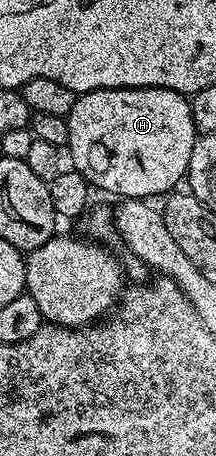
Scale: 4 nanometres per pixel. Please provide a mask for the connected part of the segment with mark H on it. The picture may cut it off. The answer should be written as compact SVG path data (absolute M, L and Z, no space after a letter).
M168 89L89 91L76 96L73 111L69 111L66 119L69 139L65 149L71 152L74 172L80 173L96 190L116 193L119 199L155 199L153 197L158 193L170 194L178 186L175 184L187 176L189 155L193 155L197 134L193 127L191 102L182 93Z

